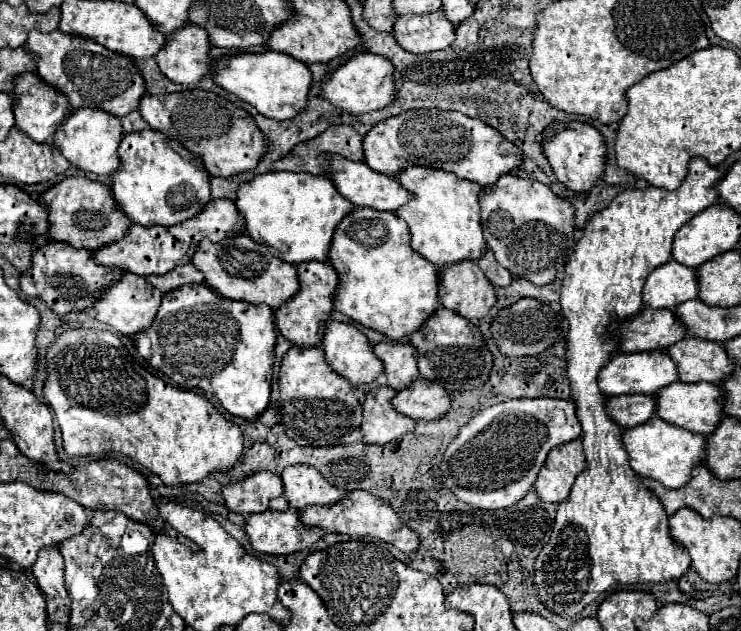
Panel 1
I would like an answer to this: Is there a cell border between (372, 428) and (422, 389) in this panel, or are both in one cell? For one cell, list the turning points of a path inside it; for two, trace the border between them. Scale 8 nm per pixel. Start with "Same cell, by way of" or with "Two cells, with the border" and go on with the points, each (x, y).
Two cells, with the border (397, 392), (396, 397), (392, 399), (392, 405), (398, 413), (417, 422)

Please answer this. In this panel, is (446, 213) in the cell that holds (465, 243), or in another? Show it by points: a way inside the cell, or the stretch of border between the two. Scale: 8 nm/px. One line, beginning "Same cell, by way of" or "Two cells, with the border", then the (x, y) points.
Same cell, by way of (459, 233)

